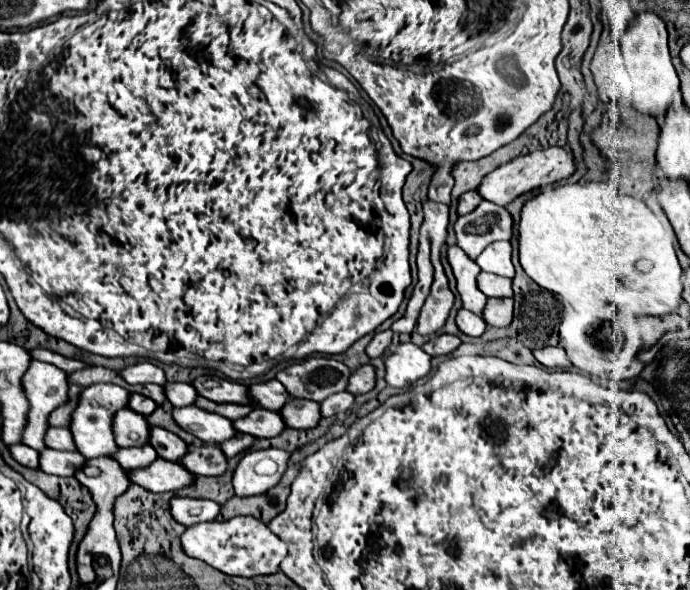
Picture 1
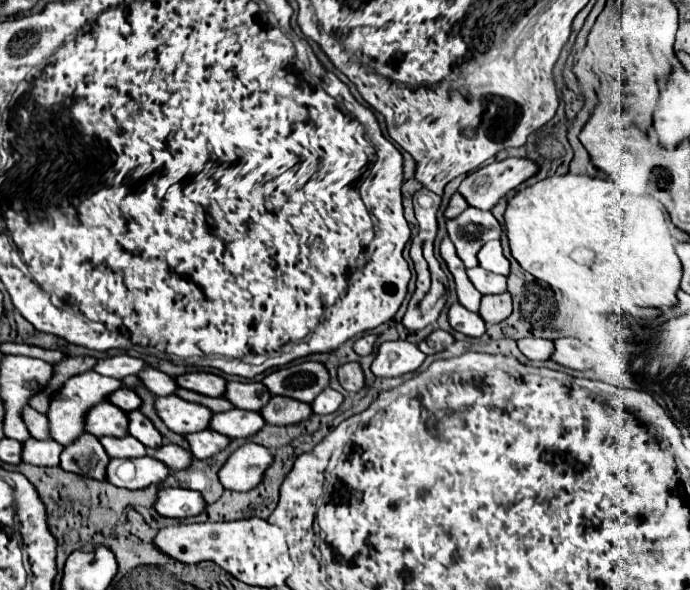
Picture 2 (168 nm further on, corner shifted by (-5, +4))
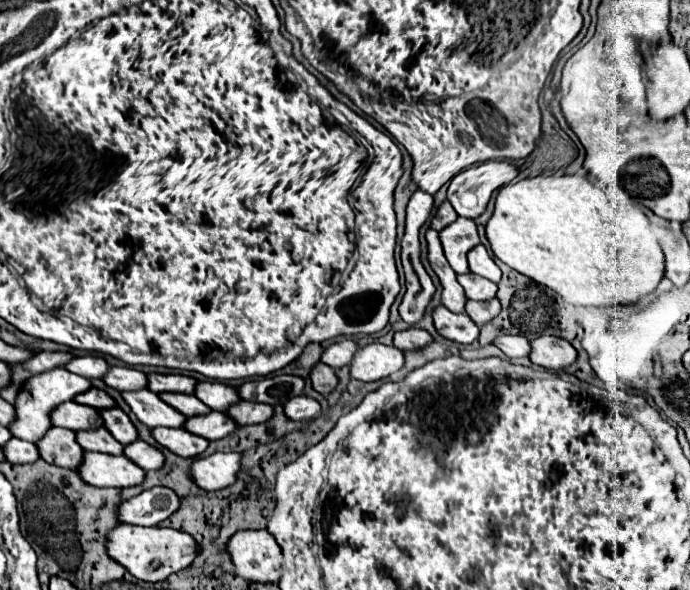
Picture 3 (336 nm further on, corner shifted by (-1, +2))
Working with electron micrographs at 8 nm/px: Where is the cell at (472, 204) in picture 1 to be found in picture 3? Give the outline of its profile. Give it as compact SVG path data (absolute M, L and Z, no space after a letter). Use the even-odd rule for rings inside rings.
M446 200L446 202L442 202L442 206L440 206L438 212L436 212L436 216L434 216L434 220L432 220L432 228L434 228L434 230L442 230L442 228L446 228L446 224L452 224L456 218L458 218L456 210L454 210L452 204Z

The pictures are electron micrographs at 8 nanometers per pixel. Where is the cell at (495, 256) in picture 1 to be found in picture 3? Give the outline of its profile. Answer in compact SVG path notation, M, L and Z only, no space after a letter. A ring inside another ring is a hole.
M478 244L478 246L474 246L472 250L470 250L470 254L468 254L468 264L470 264L470 270L474 272L474 274L478 274L478 276L484 276L484 278L488 278L488 280L492 280L492 282L498 282L500 280L500 268L496 266L496 262L492 260L492 256L490 256L490 252L482 246L482 244Z

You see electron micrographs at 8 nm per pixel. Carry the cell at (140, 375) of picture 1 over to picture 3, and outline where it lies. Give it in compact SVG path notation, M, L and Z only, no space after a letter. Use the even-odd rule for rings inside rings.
M78 356L74 358L74 362L66 364L66 370L84 378L102 378L110 370L110 366L102 356Z

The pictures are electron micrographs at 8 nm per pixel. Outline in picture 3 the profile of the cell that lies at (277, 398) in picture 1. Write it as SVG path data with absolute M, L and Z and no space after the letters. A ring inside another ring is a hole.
M200 382L196 386L194 396L198 396L212 410L220 410L220 412L226 412L232 404L238 404L242 400L238 388L222 382Z

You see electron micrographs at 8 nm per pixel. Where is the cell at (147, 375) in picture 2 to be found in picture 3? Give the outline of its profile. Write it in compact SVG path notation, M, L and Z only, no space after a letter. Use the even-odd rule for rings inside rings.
M112 366L110 374L106 374L106 378L102 378L108 386L126 392L126 390L142 390L148 388L148 378L144 372L134 370L134 368L120 368L120 366Z

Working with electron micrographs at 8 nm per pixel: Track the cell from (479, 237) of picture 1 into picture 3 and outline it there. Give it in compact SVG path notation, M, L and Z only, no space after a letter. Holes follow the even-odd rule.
M460 216L454 224L446 226L440 232L440 240L442 240L444 254L450 262L450 266L454 268L454 272L456 274L470 272L466 256L476 244L480 244L476 222L472 218L462 218Z

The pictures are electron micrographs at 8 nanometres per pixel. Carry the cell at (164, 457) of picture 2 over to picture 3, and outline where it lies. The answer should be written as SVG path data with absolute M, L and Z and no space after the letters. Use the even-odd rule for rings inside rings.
M142 440L128 444L124 448L124 456L130 458L134 464L138 464L144 470L160 470L164 466L164 454L158 448Z

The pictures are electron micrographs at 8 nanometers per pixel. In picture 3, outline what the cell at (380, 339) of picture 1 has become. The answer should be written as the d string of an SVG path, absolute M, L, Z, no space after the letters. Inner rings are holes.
M342 340L342 342L336 342L332 346L326 348L326 352L322 354L322 362L332 366L332 368L342 368L346 364L352 362L354 354L358 350L358 344L354 340Z

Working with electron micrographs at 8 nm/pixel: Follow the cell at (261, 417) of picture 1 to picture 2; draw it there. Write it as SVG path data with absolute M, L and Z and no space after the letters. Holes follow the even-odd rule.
M228 410L214 414L210 420L210 430L224 434L228 438L248 438L254 436L262 426L264 418L258 412L246 412L246 410Z

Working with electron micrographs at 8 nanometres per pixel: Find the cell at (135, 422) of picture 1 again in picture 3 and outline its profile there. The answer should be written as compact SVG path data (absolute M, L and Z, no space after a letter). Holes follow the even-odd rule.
M64 402L52 412L52 424L68 430L98 430L104 426L96 408L78 402Z

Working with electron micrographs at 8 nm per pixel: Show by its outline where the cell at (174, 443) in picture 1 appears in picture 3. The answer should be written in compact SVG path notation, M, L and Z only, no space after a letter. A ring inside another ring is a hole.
M120 408L102 410L100 414L106 422L106 430L110 430L110 434L114 434L114 438L118 442L128 446L130 442L138 440L138 430L136 430L136 426L132 424L132 420L128 418L128 414L124 410L120 410Z

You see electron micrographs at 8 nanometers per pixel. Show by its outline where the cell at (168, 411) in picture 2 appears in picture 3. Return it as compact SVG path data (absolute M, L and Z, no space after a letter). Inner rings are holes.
M148 388L136 392L122 392L122 396L130 404L138 420L148 428L184 428L186 424L186 416L182 412L160 400L160 396Z

